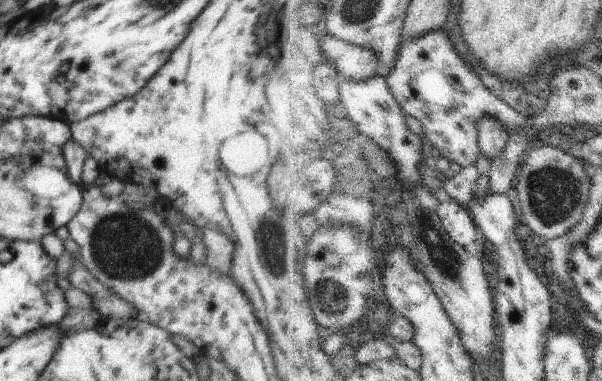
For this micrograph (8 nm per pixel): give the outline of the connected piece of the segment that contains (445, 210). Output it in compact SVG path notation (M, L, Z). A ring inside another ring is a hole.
M457 199L440 203L438 209L449 234L464 247L479 240L479 228L473 212Z

